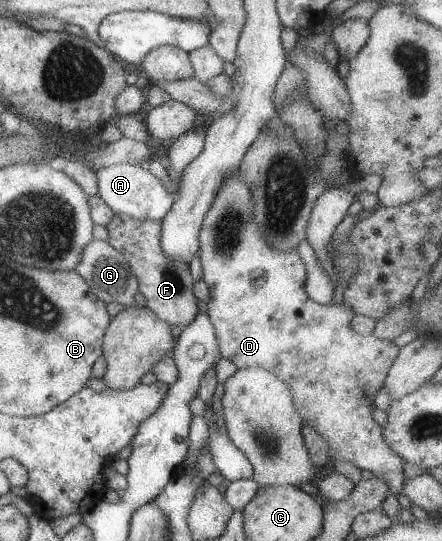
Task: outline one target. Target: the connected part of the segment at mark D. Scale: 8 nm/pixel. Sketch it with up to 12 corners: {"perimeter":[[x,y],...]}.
{"perimeter":[[225,178],[199,230],[219,356],[290,389],[330,457],[398,496],[372,419],[399,347],[310,300],[249,186]]}

